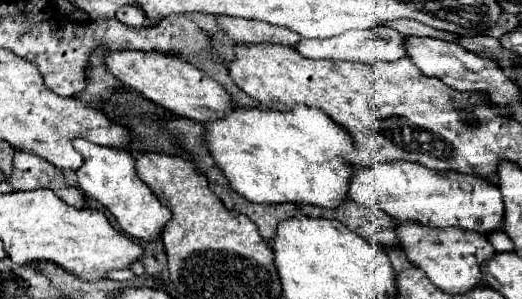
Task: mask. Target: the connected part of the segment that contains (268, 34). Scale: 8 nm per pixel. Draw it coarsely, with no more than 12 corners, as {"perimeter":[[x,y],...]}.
{"perimeter":[[216,16],[240,42],[296,44],[302,38],[260,20]]}

